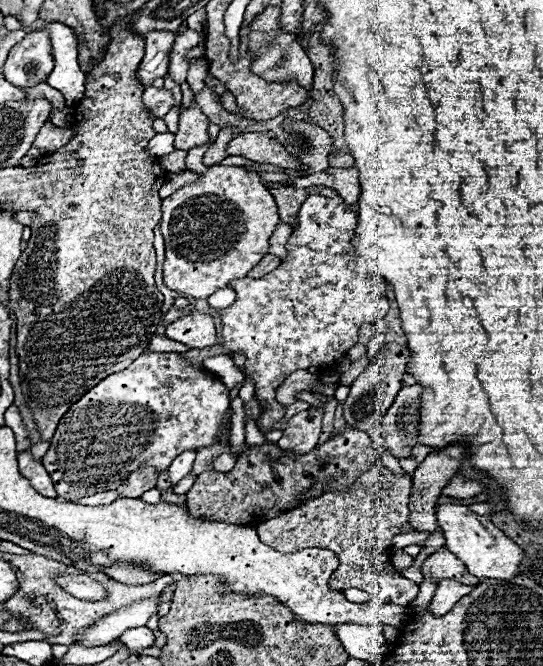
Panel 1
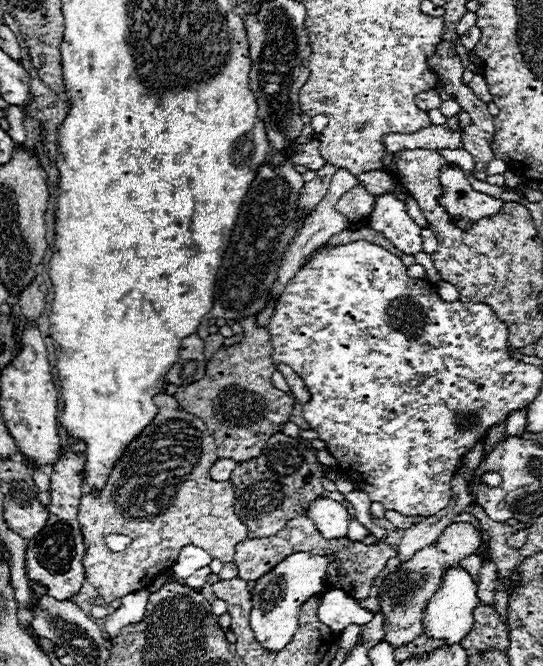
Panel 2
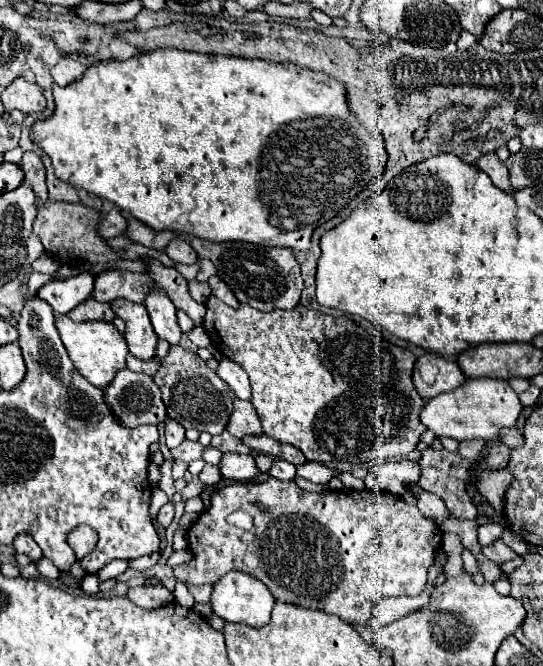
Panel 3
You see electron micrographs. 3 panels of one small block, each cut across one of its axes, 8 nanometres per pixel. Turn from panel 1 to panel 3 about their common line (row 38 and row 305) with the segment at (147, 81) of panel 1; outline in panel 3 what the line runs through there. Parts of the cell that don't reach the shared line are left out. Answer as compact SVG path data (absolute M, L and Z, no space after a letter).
M152 288L152 292L144 300L144 306L150 314L150 320L158 338L164 338L172 346L176 346L180 342L182 330L176 322L176 306L170 302L166 292L160 288Z

